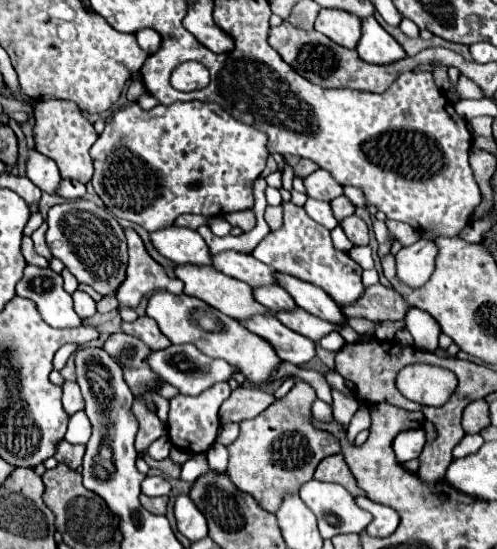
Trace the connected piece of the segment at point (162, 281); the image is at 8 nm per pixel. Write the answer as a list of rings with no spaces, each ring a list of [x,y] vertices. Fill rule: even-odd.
[[[125,229],[125,235],[129,243],[129,265],[127,265],[127,279],[117,291],[117,301],[125,307],[137,307],[143,295],[161,289],[181,295],[183,283],[175,277],[167,277],[163,267],[147,255],[141,237],[133,229]]]

